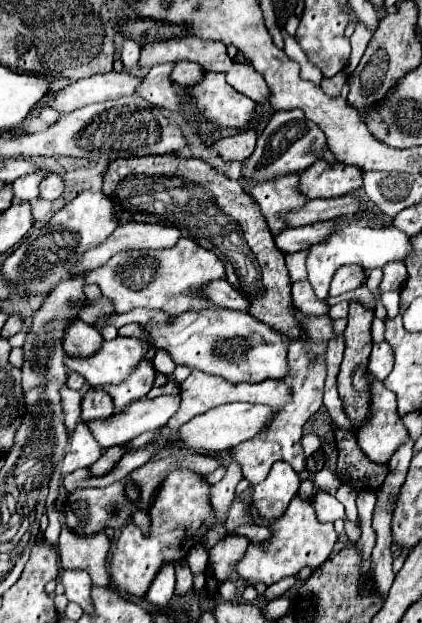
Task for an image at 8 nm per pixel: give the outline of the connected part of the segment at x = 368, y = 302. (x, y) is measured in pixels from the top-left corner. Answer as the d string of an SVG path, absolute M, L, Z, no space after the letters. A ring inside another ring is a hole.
M362 285L353 291L344 293L337 297L329 296L327 301L329 306L333 306L342 301L357 301L371 309L375 309L376 307L376 299L366 285Z

